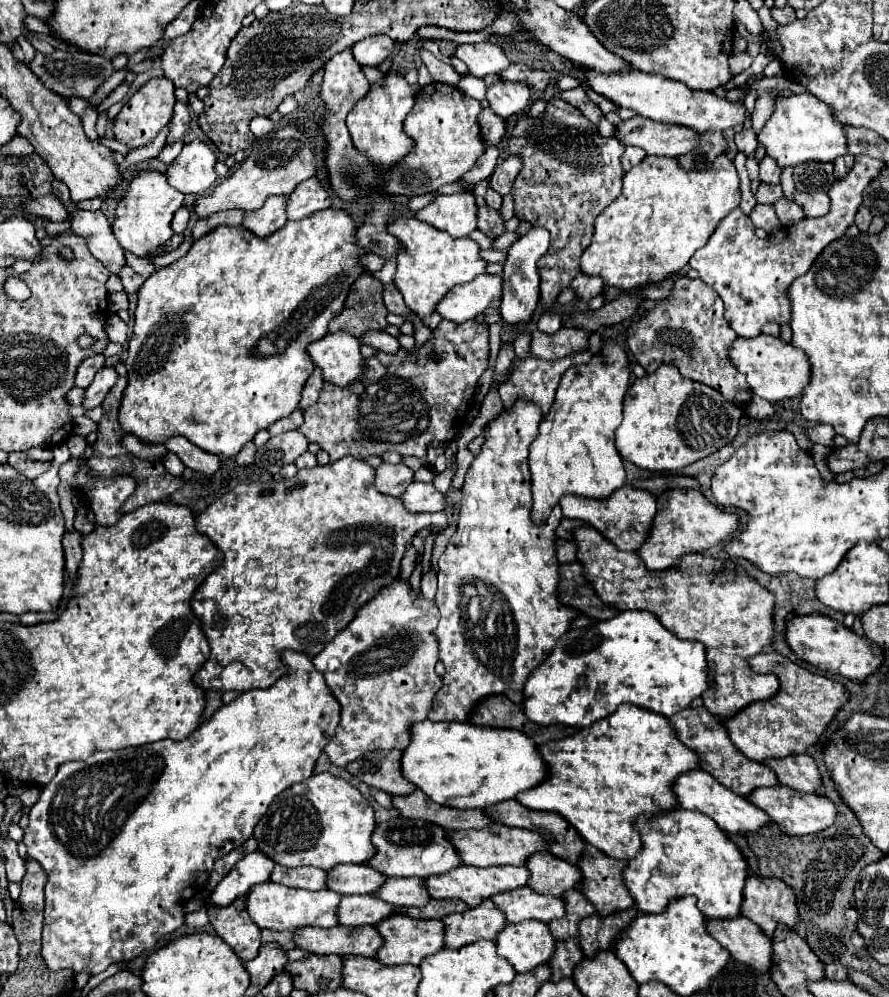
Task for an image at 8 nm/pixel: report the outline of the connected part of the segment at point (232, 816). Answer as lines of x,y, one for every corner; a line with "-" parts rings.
284,652
284,660
288,660
288,668
296,672
292,680
280,680
280,684
274,684
272,688
266,688
264,692
246,692
238,696
234,702
214,712
210,720
202,722
182,742
160,740
146,746
124,748
124,750
106,750
106,752
96,750
90,754
90,758
82,762
60,764
52,782
48,782
42,788
38,802
30,810
30,822
24,828
24,844
28,848
28,856
38,860
48,874
48,884
44,888
46,906
44,906
44,930
42,930
42,958
48,970
72,970
74,974
88,972
90,976
94,976
98,972
104,972
114,962
128,962
152,950
162,936
178,930
184,924
184,900
192,898
198,890
204,888
214,868
214,862
226,856
228,852
232,852
234,848
238,848
240,844
244,844
248,836
252,836
254,826
264,816
270,802
282,790
312,776
322,748
328,744
328,740
336,732
336,726
340,720
340,704
328,692
324,676
316,672
308,656
300,656
298,652

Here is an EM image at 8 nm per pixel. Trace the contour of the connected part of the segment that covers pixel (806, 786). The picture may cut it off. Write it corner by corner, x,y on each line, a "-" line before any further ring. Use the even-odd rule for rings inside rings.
810,754
788,756
788,760
766,760
782,786
800,790
800,792
822,792
822,776
816,760

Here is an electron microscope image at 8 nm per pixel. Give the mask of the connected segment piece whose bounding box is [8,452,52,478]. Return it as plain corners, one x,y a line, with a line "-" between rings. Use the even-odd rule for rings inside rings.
14,452
10,454
8,464
12,464
12,468
14,468
14,464
16,464
16,470
22,472
24,476
28,476
28,478
36,478
36,476
40,476
42,472
46,472
46,470
52,468
52,462
30,460
30,458
26,458
24,454
16,454
16,456
14,456

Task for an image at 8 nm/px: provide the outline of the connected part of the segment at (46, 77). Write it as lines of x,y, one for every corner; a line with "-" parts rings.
54,50
52,54
40,54
36,52
36,58
30,62
30,70
40,78
40,82
50,88
52,92
64,96
64,98
90,98
98,86
104,84
114,74
114,66
110,58
98,56
98,54
86,54
86,52
62,52

